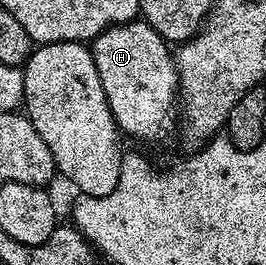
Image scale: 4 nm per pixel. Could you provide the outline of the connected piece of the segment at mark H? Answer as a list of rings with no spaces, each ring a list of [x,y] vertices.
[[[135,19],[105,29],[92,42],[92,52],[108,107],[119,130],[138,141],[162,141],[176,125],[178,72],[168,42],[146,21]]]

